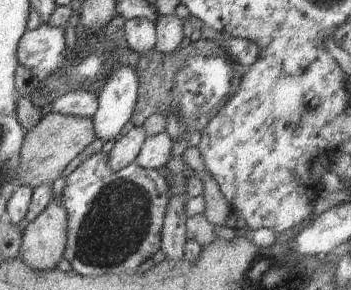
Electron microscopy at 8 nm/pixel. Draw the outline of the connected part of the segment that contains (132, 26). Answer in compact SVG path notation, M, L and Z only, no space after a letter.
M133 18L124 23L128 46L140 56L150 54L156 46L156 25L147 18Z

